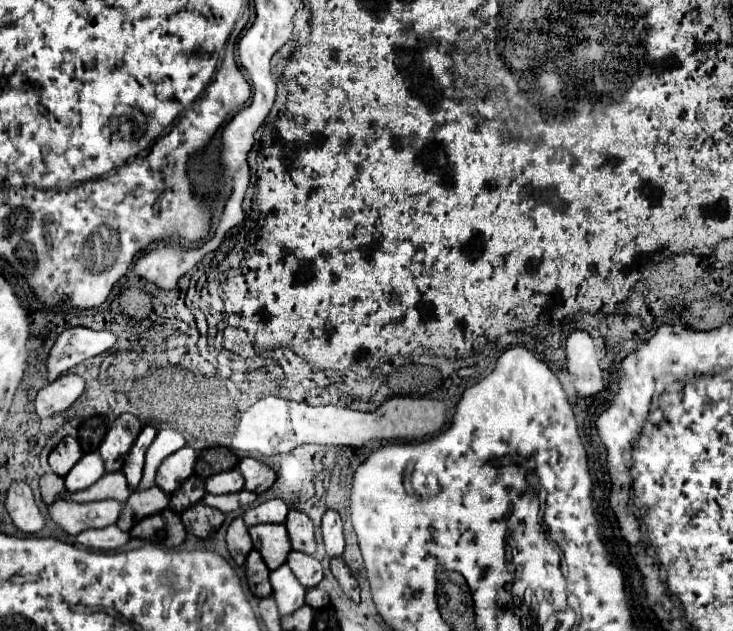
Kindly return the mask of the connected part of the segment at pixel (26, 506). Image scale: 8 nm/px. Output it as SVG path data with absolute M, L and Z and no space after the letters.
M13 483L7 491L7 511L13 523L23 533L37 533L45 527L45 519L33 499L33 491L27 483Z

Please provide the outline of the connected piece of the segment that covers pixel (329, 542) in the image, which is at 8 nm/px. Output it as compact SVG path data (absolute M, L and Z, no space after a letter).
M327 511L323 515L323 541L329 557L339 557L345 549L345 539L343 539L343 521L337 511Z

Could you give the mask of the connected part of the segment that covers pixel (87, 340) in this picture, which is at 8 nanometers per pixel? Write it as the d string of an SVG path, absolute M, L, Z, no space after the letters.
M87 327L65 329L53 345L47 361L49 381L55 381L61 373L73 369L77 363L113 349L117 341L119 337L113 331L93 331Z

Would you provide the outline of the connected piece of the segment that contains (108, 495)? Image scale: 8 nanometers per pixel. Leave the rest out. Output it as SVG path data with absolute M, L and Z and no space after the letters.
M121 471L117 473L105 473L97 483L91 487L77 491L71 495L73 501L77 503L89 503L89 501L101 501L101 499L117 499L117 501L127 501L131 495L131 487L127 485L127 479Z

